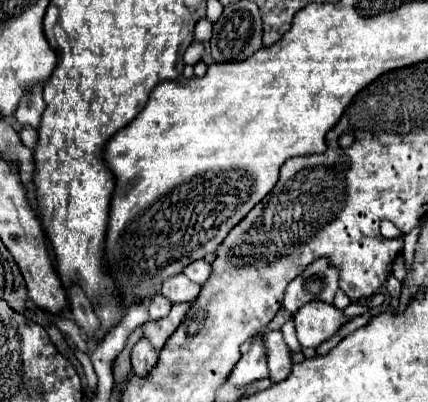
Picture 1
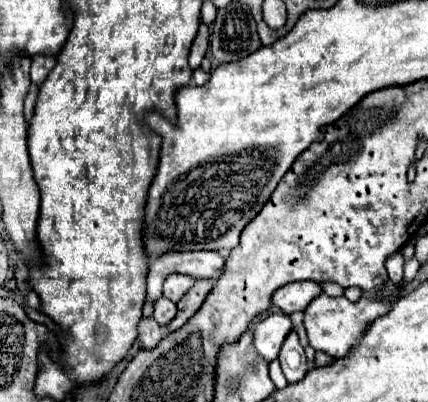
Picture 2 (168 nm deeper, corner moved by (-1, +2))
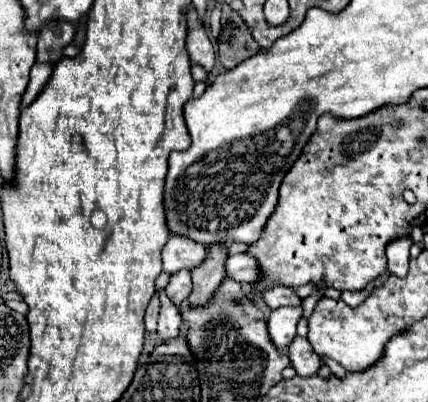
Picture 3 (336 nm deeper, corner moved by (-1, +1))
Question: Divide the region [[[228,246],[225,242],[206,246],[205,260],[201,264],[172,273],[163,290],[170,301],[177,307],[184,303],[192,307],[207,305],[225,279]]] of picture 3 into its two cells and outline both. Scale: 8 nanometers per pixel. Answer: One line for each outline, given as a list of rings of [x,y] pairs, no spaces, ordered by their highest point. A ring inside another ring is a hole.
[[[221,242],[206,246],[205,260],[190,269],[192,290],[186,299],[188,306],[205,306],[209,303],[215,290],[225,279],[225,262],[229,258],[228,243]]]
[[[181,269],[171,274],[170,281],[167,287],[163,290],[167,297],[177,307],[186,303],[192,290],[192,278],[190,269]]]

